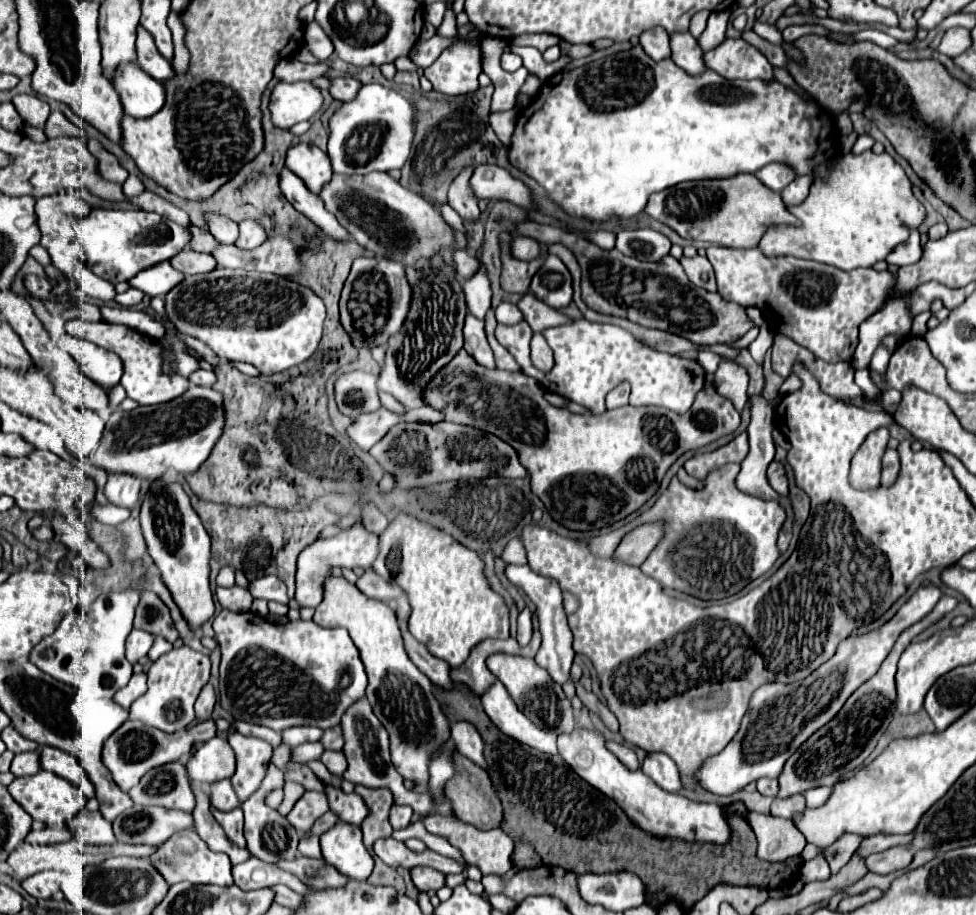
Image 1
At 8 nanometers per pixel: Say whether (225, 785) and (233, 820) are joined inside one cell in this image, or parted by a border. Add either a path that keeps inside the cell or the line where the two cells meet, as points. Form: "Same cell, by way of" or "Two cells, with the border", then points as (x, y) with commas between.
Two cells, with the border (210, 805), (213, 805), (215, 808), (217, 808), (217, 810), (222, 810), (223, 812), (234, 810), (235, 808), (240, 807)

